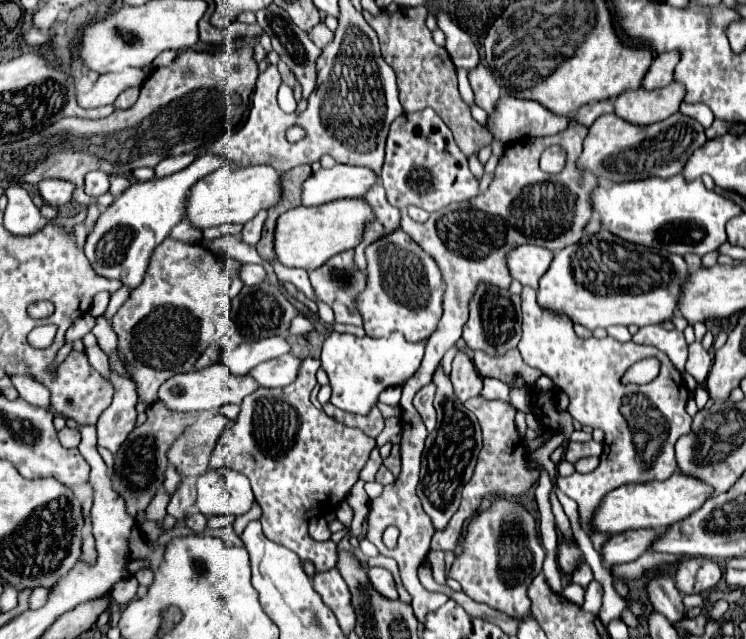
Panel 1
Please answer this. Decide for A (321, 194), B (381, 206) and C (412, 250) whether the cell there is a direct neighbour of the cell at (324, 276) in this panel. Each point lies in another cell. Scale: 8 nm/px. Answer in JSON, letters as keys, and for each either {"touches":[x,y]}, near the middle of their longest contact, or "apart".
{"A":"apart","B":{"touches":[355,262]},"C":{"touches":[358,298]}}

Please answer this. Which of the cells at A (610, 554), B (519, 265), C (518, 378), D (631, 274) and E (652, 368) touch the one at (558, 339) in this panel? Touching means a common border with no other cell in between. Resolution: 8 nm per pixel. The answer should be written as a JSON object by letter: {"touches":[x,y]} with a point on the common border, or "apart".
{"A":{"touches":[605,543]},"B":{"touches":[530,286]},"C":{"touches":[528,363]},"D":{"touches":[553,309]},"E":{"touches":[638,361]}}

